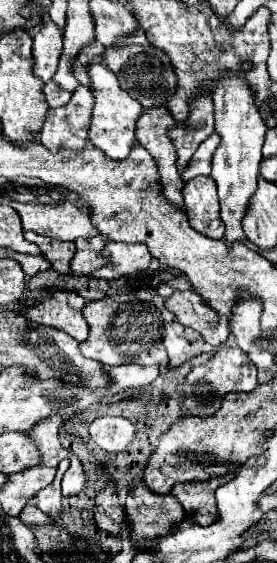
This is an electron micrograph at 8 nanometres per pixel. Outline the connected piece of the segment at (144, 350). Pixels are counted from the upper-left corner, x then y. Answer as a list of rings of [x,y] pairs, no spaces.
[[[110,295],[100,301],[88,301],[82,309],[90,327],[90,335],[80,343],[80,353],[104,365],[158,365],[160,375],[168,371],[168,353],[162,343],[164,319],[160,309],[150,301],[140,301],[134,295]]]

